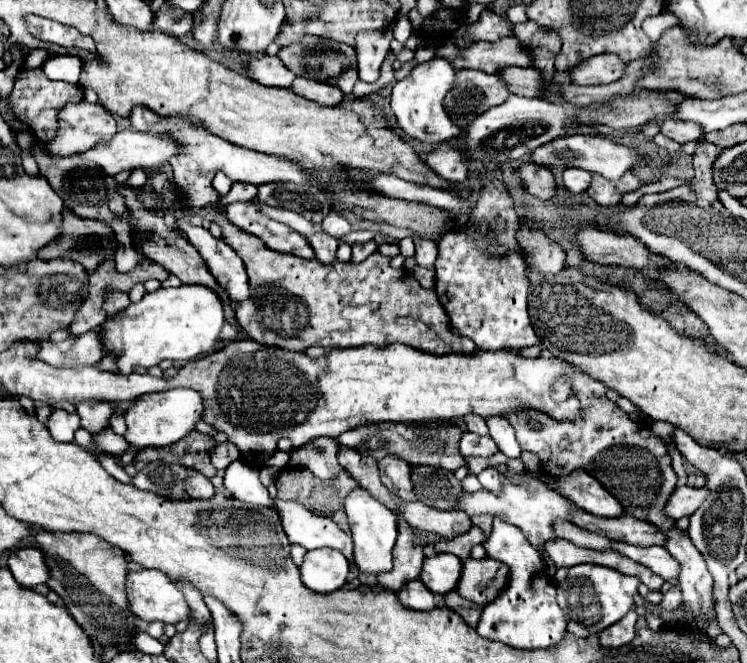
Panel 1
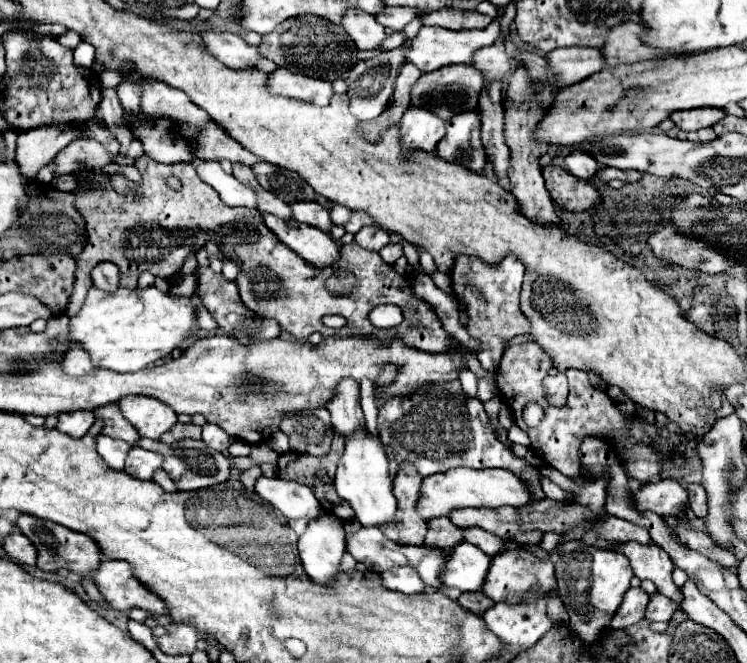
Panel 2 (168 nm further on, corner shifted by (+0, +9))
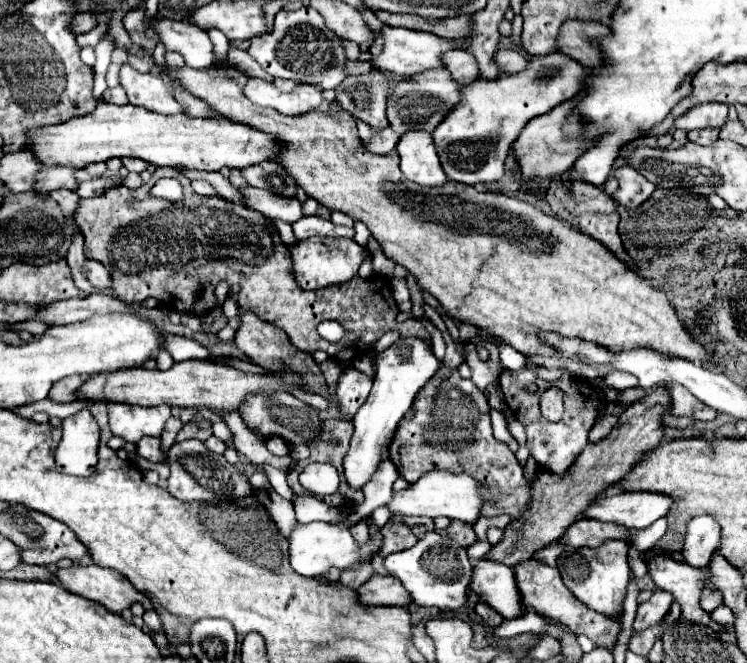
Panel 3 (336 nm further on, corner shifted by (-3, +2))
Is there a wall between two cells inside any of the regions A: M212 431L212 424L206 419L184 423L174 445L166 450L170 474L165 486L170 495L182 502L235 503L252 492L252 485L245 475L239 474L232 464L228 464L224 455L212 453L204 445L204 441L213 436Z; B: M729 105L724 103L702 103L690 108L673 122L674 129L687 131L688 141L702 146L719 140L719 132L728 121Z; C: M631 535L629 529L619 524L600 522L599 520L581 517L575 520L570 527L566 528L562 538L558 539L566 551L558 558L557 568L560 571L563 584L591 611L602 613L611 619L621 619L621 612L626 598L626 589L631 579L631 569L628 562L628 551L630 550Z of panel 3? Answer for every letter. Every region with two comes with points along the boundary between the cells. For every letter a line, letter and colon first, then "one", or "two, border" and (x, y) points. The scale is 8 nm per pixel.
A: two, border (175, 442), (188, 438), (200, 439), (203, 442)
B: two, border (720, 127), (702, 127), (687, 131)
C: two, border (629, 542), (622, 539), (609, 538), (594, 546), (567, 549)

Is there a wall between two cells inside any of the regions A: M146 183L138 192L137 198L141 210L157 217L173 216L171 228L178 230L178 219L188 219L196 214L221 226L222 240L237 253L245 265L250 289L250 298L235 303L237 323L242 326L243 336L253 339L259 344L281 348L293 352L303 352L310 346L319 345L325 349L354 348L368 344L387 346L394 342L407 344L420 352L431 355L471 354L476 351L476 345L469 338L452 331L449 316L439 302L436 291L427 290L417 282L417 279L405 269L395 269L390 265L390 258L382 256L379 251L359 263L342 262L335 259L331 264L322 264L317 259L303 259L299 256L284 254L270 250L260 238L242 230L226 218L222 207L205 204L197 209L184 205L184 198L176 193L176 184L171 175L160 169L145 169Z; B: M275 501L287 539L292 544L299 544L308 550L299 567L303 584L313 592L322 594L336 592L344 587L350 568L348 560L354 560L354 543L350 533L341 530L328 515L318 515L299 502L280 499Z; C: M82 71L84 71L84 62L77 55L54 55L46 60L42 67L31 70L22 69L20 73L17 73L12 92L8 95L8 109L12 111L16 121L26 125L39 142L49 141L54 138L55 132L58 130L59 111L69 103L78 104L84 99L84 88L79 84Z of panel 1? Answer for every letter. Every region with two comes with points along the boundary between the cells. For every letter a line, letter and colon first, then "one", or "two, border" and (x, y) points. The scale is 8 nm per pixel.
A: one
B: two, border (308, 551), (317, 547), (332, 547), (338, 549), (347, 561)
C: two, border (42, 66), (42, 70), (50, 79), (79, 84)

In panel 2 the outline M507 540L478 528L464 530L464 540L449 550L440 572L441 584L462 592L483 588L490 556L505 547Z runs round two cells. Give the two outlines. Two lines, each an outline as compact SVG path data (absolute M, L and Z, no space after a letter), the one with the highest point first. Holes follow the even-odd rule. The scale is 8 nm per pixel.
M478 528L464 530L464 541L472 543L487 555L496 555L505 547L507 540L503 540L495 534L488 533Z
M463 540L449 550L440 572L441 584L462 592L479 591L483 588L490 561L490 555Z

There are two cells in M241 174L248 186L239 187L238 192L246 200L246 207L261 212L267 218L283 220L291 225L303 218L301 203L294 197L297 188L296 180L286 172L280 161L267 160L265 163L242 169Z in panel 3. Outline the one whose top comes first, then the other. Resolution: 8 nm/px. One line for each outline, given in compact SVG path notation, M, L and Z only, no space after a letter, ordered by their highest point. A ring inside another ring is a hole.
M267 160L242 169L241 174L249 186L266 189L285 198L294 197L296 180L286 172L280 161Z
M249 185L239 187L238 192L246 200L246 207L261 212L267 218L283 220L291 225L303 218L302 206L296 197L285 198L266 191L266 189L254 188Z

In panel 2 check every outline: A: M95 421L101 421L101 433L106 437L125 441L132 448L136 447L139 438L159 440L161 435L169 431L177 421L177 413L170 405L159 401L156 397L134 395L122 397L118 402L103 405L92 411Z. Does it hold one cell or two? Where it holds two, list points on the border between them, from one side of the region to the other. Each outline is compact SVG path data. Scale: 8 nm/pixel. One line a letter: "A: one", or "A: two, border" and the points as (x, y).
A: two, border (118, 402), (120, 413), (140, 437)

